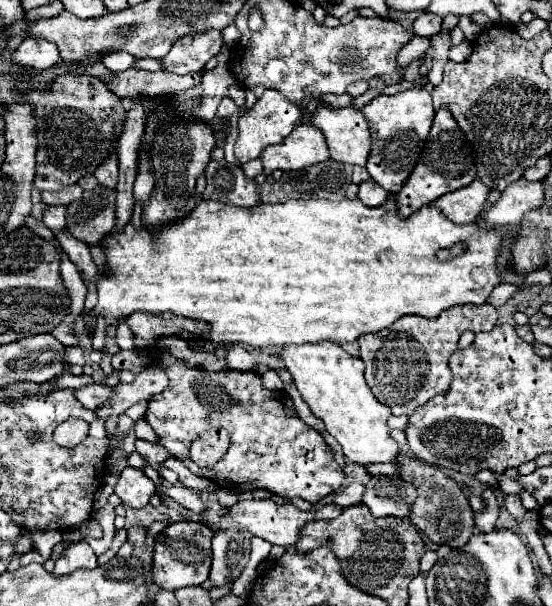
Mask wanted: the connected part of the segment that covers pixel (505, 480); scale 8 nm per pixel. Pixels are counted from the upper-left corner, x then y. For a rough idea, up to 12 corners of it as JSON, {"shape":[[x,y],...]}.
{"shape":[[497,475],[505,494],[520,494],[525,489],[517,480]]}

